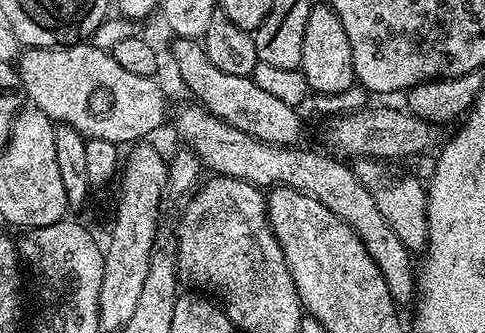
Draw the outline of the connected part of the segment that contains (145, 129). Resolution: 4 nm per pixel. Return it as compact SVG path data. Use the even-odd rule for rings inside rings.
M90 42L69 44L65 48L28 48L22 53L22 55L20 55L17 61L17 71L19 73L19 81L23 83L23 91L26 99L30 101L34 107L41 109L52 122L73 126L73 130L77 130L82 136L88 138L107 139L109 142L118 146L124 146L124 144L127 144L126 146L131 146L136 142L143 142L148 138L151 138L151 135L153 135L154 132L162 126L163 119L165 119L167 116L167 96L165 93L163 93L162 86L158 84L158 79L149 76L138 76L129 70L125 70L111 56L110 51L95 48Z

